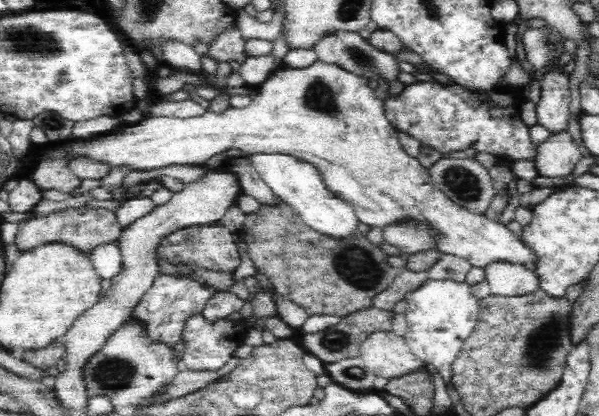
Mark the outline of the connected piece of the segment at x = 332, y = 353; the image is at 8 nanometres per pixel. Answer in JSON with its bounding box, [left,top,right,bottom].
[302,306,392,363]

